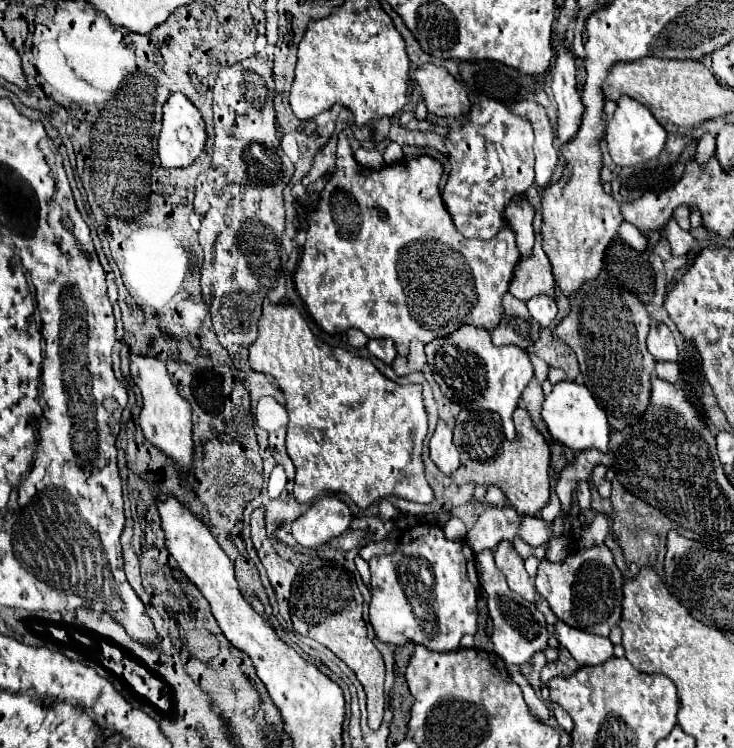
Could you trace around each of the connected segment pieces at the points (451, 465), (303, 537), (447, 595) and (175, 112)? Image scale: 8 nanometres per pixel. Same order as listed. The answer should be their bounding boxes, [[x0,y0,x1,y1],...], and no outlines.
[[429,420,459,476],[291,496,351,548],[369,524,479,652],[159,94,207,168]]

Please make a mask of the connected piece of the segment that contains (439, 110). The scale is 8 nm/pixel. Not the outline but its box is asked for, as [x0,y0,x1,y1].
[415,64,471,118]

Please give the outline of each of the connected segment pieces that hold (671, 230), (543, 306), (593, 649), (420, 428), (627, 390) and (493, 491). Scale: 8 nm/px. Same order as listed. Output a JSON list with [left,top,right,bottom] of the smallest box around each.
[[663,218,694,256],[527,294,557,328],[555,622,613,666],[249,300,433,510],[553,276,657,430],[487,486,507,506]]

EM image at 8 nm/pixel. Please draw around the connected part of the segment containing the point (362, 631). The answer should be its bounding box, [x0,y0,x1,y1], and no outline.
[289,558,385,730]

